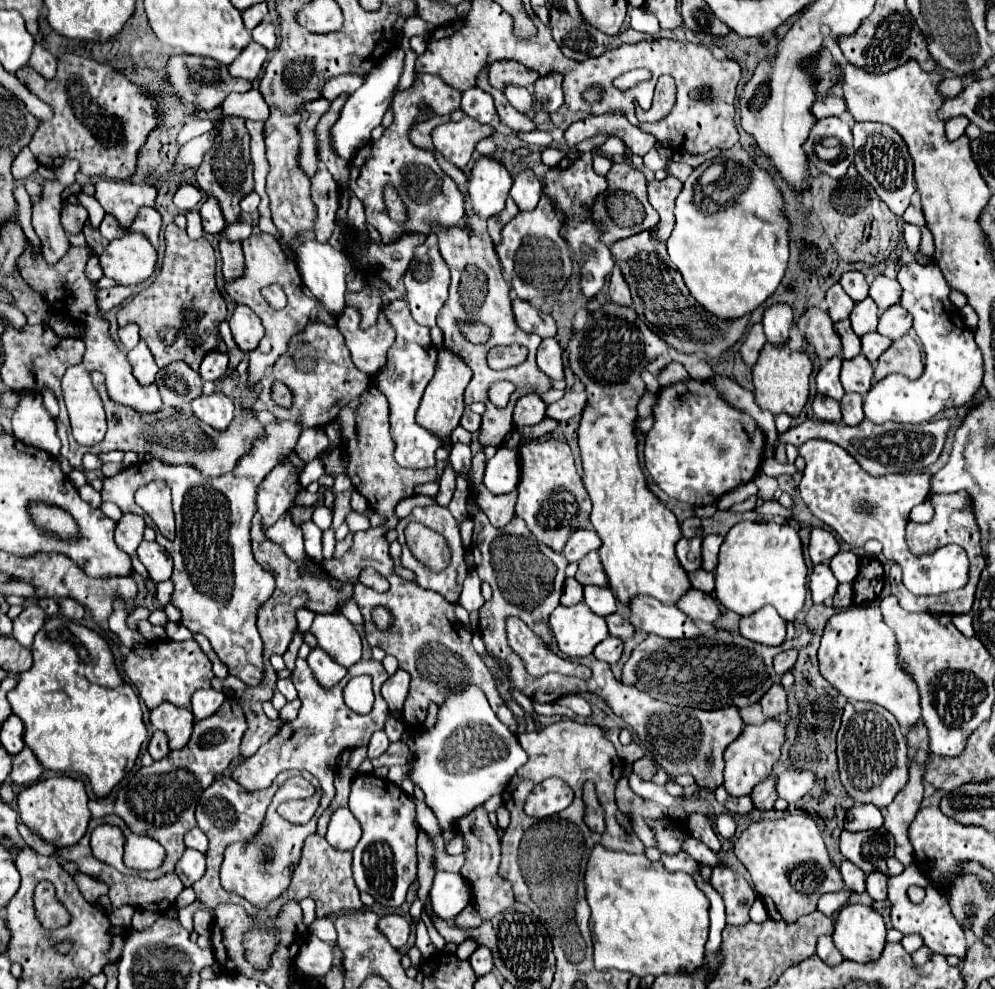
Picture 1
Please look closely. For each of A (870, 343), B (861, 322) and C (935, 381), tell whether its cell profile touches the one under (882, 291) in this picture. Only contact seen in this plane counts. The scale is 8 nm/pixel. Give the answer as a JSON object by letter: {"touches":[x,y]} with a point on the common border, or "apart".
{"A":"apart","B":{"touches":[874,302]},"C":{"touches":[901,290]}}

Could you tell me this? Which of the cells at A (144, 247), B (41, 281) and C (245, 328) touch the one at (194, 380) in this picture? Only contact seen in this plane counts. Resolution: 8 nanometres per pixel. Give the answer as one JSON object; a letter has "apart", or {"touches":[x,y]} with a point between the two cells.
{"A":"apart","B":{"touches":[159,393]},"C":"apart"}

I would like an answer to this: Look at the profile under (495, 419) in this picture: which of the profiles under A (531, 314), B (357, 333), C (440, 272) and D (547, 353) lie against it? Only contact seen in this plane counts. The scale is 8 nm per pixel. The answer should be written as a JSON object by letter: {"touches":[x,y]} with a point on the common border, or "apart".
{"A":{"touches":[518,325]},"B":"apart","C":{"touches":[449,282]},"D":{"touches":[538,365]}}

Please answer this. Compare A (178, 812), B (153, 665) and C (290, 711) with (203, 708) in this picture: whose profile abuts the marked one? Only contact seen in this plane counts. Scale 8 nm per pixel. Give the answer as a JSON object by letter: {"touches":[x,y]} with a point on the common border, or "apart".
{"A":{"touches":[211,714]},"B":{"touches":[194,692]},"C":"apart"}

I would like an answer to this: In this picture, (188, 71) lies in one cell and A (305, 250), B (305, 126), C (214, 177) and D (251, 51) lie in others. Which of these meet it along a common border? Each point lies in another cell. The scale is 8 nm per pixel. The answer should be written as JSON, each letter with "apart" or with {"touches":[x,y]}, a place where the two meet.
{"A":"apart","B":"apart","C":{"touches":[208,110]},"D":{"touches":[237,77]}}

